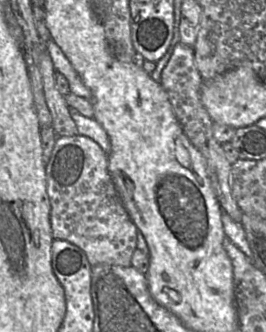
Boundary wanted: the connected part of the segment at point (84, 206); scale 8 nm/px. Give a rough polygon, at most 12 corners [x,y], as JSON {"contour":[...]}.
{"contour":[[80,134],[46,163],[54,239],[131,266],[138,229]]}

